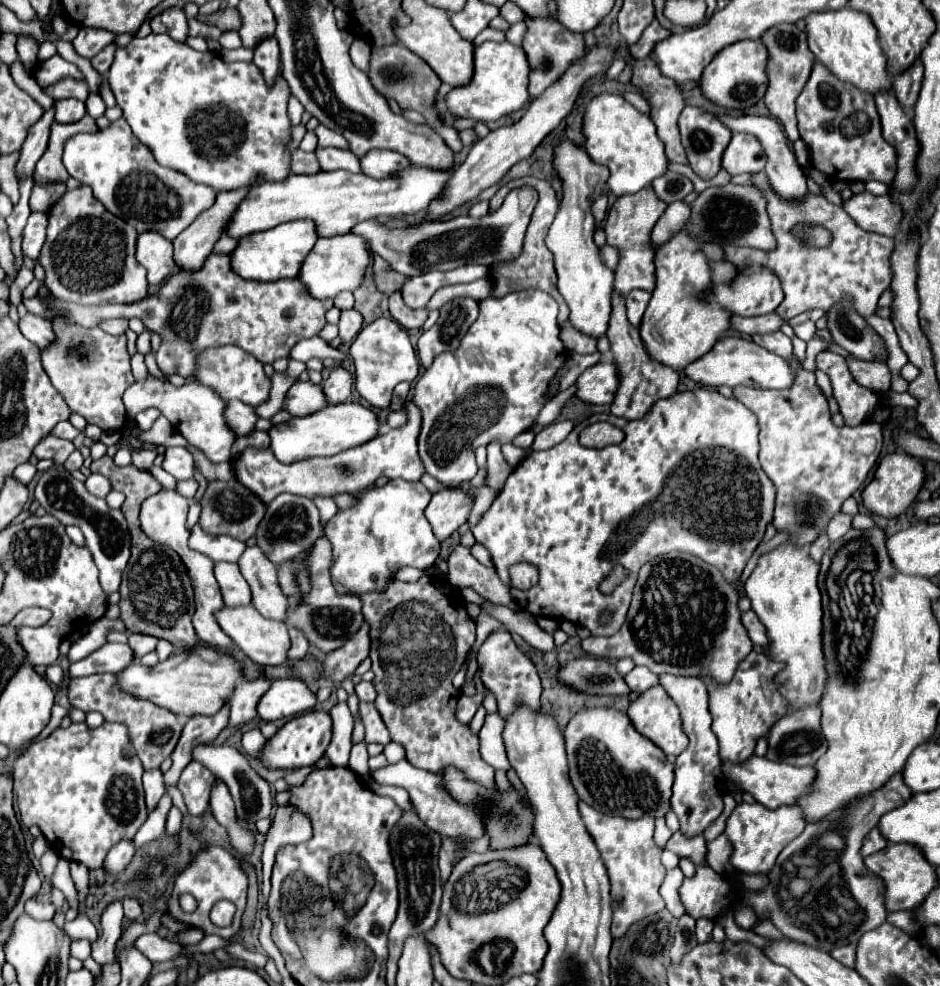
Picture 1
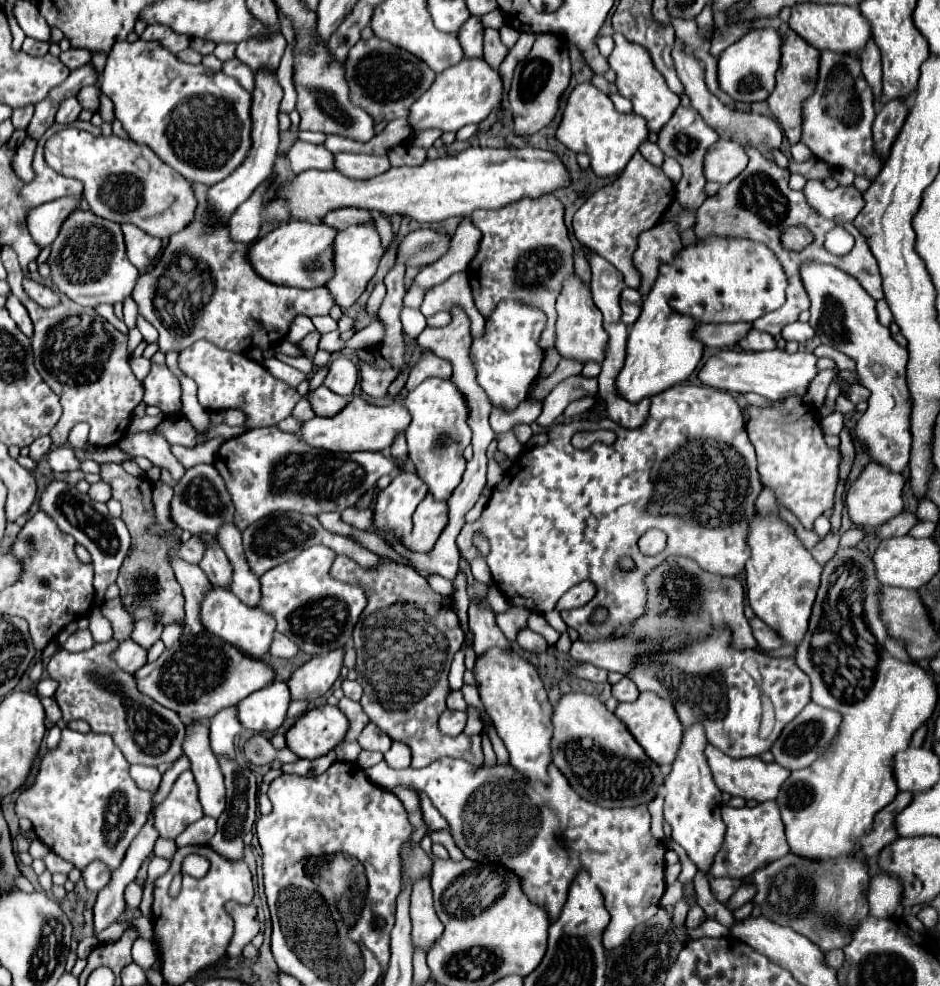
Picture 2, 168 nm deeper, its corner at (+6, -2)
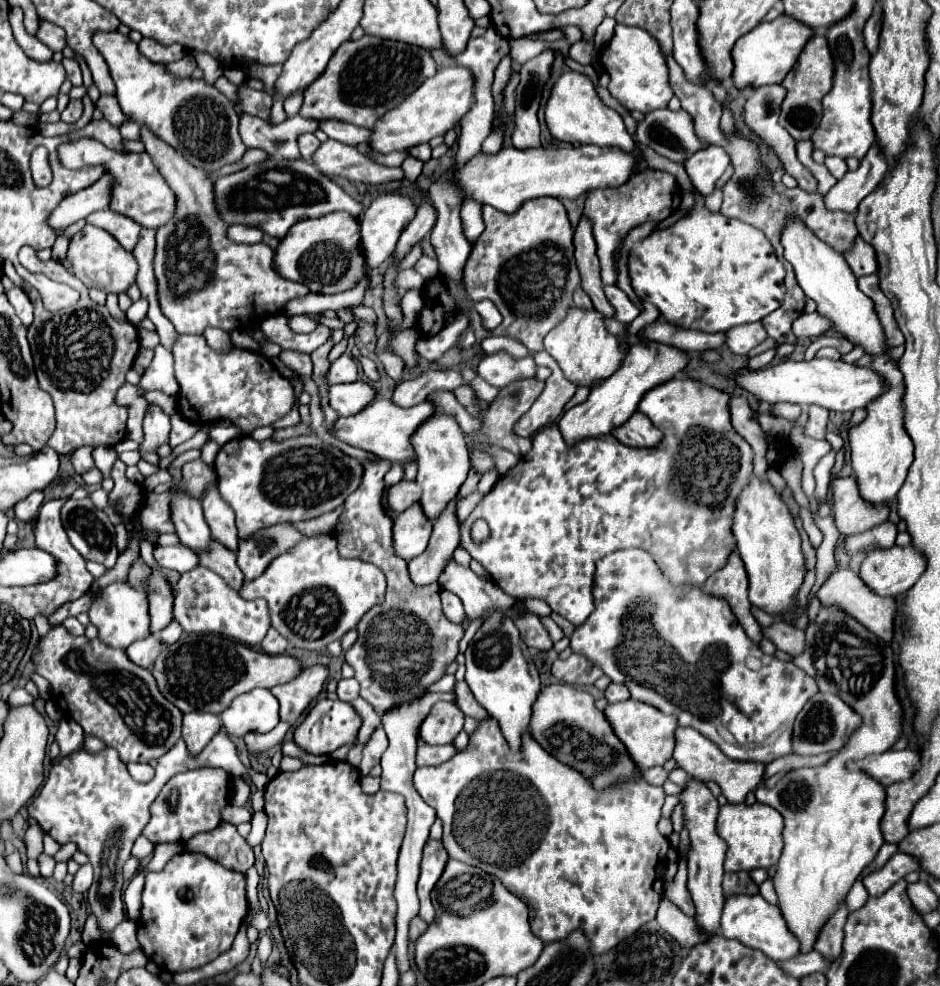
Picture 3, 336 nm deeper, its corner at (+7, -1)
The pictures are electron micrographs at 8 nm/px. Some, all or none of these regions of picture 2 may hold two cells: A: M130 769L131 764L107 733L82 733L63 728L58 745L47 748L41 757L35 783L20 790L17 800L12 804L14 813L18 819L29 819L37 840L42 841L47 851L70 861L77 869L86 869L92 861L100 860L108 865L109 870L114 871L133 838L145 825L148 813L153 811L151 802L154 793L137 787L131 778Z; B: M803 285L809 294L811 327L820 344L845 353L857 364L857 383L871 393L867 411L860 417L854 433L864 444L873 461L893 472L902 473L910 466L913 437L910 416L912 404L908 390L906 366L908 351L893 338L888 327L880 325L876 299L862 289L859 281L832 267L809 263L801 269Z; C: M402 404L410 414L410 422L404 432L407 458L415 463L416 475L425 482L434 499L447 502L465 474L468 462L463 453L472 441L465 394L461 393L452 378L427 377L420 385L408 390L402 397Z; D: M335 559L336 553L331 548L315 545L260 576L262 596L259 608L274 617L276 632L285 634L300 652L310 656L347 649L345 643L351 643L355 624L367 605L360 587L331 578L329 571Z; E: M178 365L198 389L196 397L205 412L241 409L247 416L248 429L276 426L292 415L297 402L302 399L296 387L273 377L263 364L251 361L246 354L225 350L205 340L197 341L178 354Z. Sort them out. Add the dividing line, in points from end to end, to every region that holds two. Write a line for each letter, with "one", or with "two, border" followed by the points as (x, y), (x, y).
A: one
B: one
C: one
D: one
E: one

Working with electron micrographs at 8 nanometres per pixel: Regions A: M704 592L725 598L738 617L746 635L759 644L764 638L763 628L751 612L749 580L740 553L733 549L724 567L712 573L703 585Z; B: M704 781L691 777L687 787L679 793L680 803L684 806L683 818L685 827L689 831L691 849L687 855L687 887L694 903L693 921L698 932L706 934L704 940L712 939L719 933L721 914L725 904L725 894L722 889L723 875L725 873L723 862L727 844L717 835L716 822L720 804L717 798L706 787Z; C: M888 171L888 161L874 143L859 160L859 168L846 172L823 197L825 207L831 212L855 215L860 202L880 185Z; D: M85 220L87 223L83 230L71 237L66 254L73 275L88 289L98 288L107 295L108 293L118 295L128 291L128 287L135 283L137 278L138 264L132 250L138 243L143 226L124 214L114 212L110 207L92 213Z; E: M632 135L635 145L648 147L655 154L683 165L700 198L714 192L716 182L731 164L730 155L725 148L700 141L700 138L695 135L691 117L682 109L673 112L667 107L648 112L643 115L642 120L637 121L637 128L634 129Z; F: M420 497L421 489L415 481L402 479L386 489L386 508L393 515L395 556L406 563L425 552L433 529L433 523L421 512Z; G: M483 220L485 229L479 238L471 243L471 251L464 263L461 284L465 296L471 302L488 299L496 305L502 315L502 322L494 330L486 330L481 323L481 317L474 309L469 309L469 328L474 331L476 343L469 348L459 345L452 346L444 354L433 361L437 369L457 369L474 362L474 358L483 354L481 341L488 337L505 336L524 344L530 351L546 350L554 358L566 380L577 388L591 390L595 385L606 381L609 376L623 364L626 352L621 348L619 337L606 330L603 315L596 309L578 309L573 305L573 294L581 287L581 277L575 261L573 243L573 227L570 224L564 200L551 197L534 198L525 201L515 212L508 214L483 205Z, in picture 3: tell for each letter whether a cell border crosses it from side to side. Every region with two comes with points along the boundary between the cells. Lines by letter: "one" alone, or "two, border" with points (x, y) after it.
A: one
B: one
C: one
D: two, border (86, 223), (91, 223), (105, 229), (123, 247), (131, 251)
E: two, border (710, 144), (695, 151), (683, 164)
F: two, border (418, 503), (412, 503), (402, 511), (392, 514)
G: two, border (572, 304), (567, 309), (565, 317), (543, 338), (542, 345), (544, 348)

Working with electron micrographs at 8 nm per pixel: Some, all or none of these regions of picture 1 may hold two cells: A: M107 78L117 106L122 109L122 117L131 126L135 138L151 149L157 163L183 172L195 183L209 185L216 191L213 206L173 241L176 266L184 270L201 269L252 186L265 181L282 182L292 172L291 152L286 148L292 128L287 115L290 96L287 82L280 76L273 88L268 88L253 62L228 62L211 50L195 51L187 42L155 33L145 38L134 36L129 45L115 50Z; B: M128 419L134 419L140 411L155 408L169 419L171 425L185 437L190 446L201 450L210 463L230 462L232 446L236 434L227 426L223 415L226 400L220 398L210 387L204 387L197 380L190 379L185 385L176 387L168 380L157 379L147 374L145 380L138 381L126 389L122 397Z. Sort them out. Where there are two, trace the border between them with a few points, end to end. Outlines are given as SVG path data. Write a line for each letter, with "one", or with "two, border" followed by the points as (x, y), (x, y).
A: two, border (251, 186), (245, 185), (237, 189), (219, 190), (216, 192)
B: one

